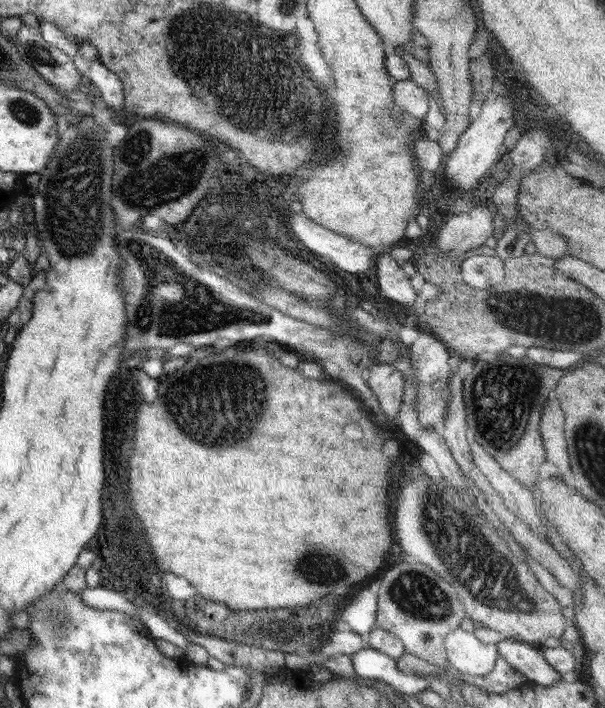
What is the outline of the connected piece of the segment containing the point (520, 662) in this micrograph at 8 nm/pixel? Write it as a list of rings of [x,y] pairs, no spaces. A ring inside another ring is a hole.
[[[503,637],[496,645],[499,656],[505,658],[515,671],[522,673],[528,679],[528,683],[550,686],[564,678],[548,664],[540,650],[530,646],[530,643]]]

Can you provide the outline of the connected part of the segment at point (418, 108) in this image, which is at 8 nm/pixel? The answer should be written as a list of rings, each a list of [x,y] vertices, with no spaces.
[[[412,80],[396,81],[391,85],[393,103],[414,120],[422,120],[428,112],[430,97]]]

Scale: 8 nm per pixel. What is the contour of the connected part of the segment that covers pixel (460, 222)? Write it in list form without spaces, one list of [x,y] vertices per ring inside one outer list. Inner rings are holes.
[[[492,207],[474,208],[471,212],[452,216],[437,233],[435,252],[439,254],[462,254],[484,245],[486,239],[494,232]]]

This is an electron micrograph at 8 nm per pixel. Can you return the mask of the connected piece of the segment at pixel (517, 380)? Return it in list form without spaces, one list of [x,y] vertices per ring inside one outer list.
[[[503,353],[476,360],[473,371],[463,382],[467,424],[474,430],[476,442],[484,446],[502,469],[531,490],[540,478],[540,466],[547,462],[540,438],[542,410],[566,371],[534,364],[527,356],[515,358]]]

